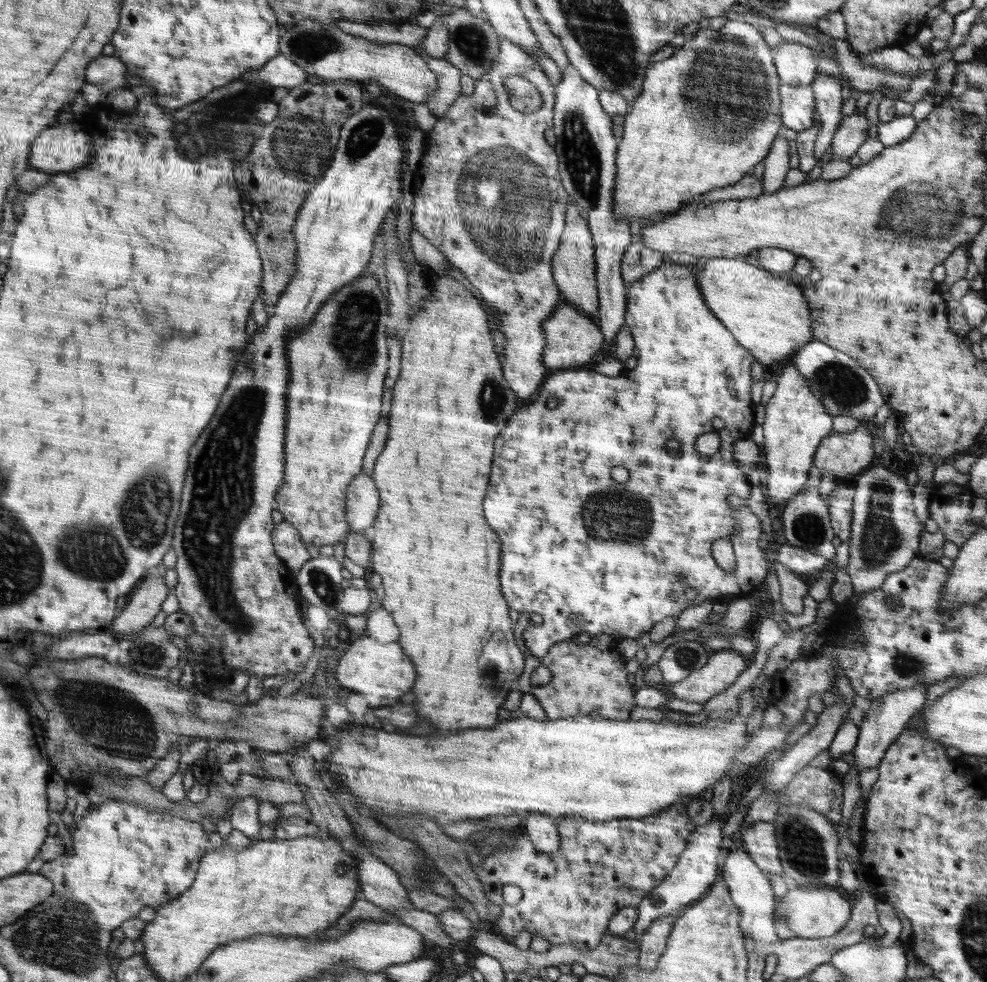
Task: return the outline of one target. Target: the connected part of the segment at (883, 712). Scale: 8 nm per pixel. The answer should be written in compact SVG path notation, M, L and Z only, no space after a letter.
M915 684L912 688L895 690L882 698L871 700L867 715L859 726L858 740L851 755L855 758L856 768L857 766L860 766L860 768L876 768L878 766L886 749L898 738L898 735L925 705L927 688L928 684Z

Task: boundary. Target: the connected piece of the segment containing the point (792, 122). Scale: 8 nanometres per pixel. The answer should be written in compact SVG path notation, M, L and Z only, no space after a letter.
M780 83L781 122L785 128L801 131L811 127L815 114L815 98L810 85L790 86Z

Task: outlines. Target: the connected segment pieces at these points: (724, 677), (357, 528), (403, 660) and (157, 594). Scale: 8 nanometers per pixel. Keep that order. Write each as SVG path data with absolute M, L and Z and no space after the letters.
M731 649L717 651L708 662L676 684L668 684L676 699L704 704L728 688L747 668L746 660Z
M356 476L346 491L345 519L349 533L363 532L370 528L378 514L378 490L370 476Z
M365 635L349 644L336 667L336 680L351 691L366 698L371 707L384 707L398 704L400 696L408 694L416 680L416 670L402 648L392 644L379 643L377 639Z
M158 575L142 582L125 601L122 614L118 615L117 622L112 626L116 636L124 636L152 624L168 594L164 578Z

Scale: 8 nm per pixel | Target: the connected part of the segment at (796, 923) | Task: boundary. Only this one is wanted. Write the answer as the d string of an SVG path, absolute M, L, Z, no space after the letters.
M793 886L793 889L788 890L784 898L776 904L773 916L774 918L783 918L788 928L798 936L795 938L799 938L799 940L826 938L841 931L851 917L853 905L830 887L795 888Z

